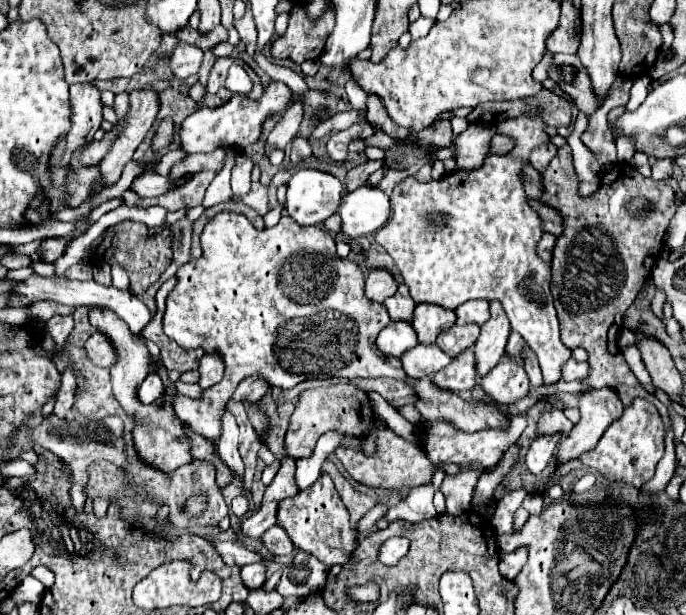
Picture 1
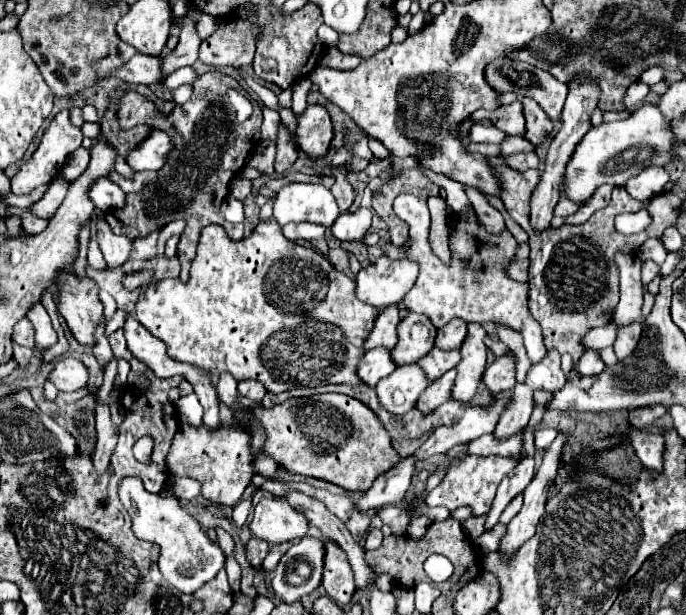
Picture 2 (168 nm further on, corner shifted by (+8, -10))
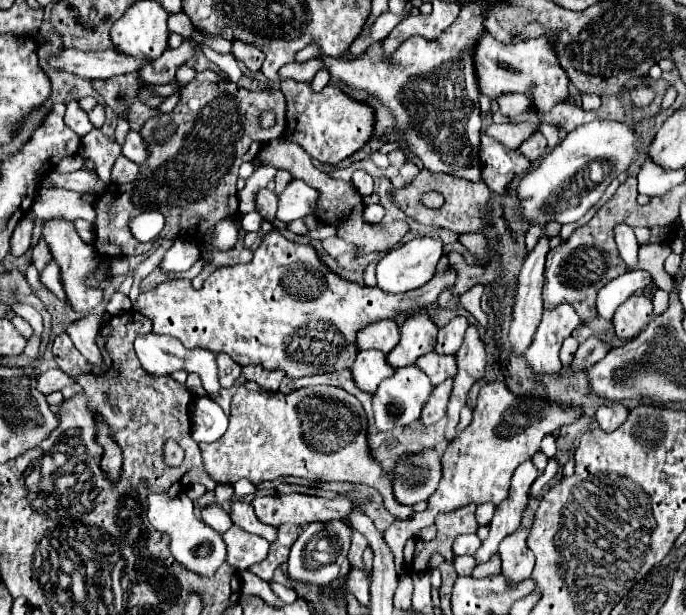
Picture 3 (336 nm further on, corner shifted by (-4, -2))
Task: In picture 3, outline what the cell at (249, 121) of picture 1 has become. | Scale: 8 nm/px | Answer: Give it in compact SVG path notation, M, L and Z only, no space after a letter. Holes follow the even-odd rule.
M133 130L127 132L125 144L121 146L121 154L123 154L125 158L137 162L137 164L143 164L143 162L147 160L147 154L149 154L149 152L147 152L147 146L145 146L145 142L141 140L139 132L133 132Z

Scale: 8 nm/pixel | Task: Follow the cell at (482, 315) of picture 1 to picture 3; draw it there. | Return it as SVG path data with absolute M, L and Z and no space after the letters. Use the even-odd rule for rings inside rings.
M457 316L447 326L443 326L439 330L439 336L437 336L435 352L439 352L439 354L455 354L457 348L461 346L461 340L465 336L467 326L469 326L469 322L467 322L465 316Z

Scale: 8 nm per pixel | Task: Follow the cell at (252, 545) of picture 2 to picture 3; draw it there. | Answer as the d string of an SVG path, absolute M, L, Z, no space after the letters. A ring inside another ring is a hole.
M231 526L223 534L223 540L227 546L227 562L231 568L237 568L237 572L243 572L251 564L265 560L265 554L269 550L269 542L265 538L249 534L237 526Z

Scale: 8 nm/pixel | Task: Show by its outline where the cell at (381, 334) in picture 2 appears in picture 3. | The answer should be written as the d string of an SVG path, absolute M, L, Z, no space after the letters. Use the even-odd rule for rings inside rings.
M381 320L377 324L369 324L369 328L363 328L357 334L357 350L379 350L379 352L391 352L399 342L399 326L393 320Z

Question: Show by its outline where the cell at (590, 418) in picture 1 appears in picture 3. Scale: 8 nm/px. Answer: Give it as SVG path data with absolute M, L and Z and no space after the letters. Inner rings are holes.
M519 528L511 536L507 536L499 546L501 556L501 574L509 580L509 584L517 584L531 576L535 556L527 548L527 534L529 528Z

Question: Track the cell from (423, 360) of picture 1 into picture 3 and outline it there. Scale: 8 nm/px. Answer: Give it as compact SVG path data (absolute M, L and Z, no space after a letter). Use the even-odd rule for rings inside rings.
M405 366L401 370L395 370L395 374L383 380L373 394L373 416L377 432L389 432L397 426L409 426L411 422L415 422L421 416L421 408L431 392L433 386L429 378L417 366Z

